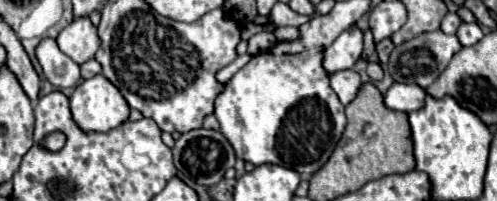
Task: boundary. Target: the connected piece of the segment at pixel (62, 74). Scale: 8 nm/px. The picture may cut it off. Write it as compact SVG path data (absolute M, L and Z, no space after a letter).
M44 39L36 49L36 57L42 65L44 77L54 87L74 87L80 81L80 67L58 49L54 39Z

